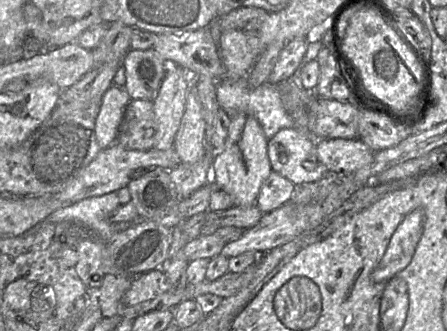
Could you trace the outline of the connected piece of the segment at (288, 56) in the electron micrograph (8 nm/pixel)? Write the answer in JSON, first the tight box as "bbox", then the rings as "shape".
{"bbox":[268,38,307,85],"shape":[[[296,38],[287,43],[278,56],[275,66],[268,77],[268,82],[277,85],[291,78],[302,63],[307,45],[305,38]]]}

